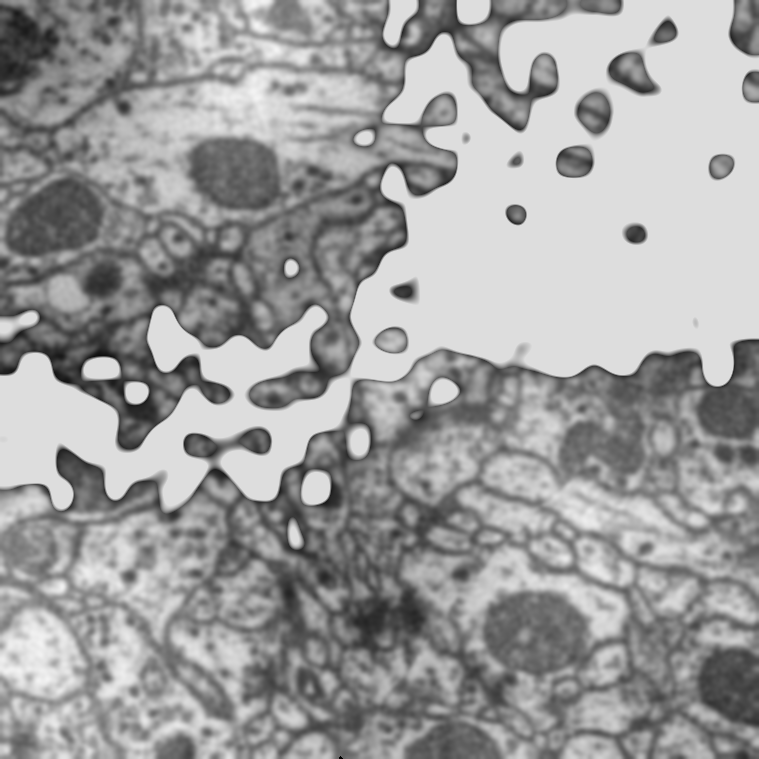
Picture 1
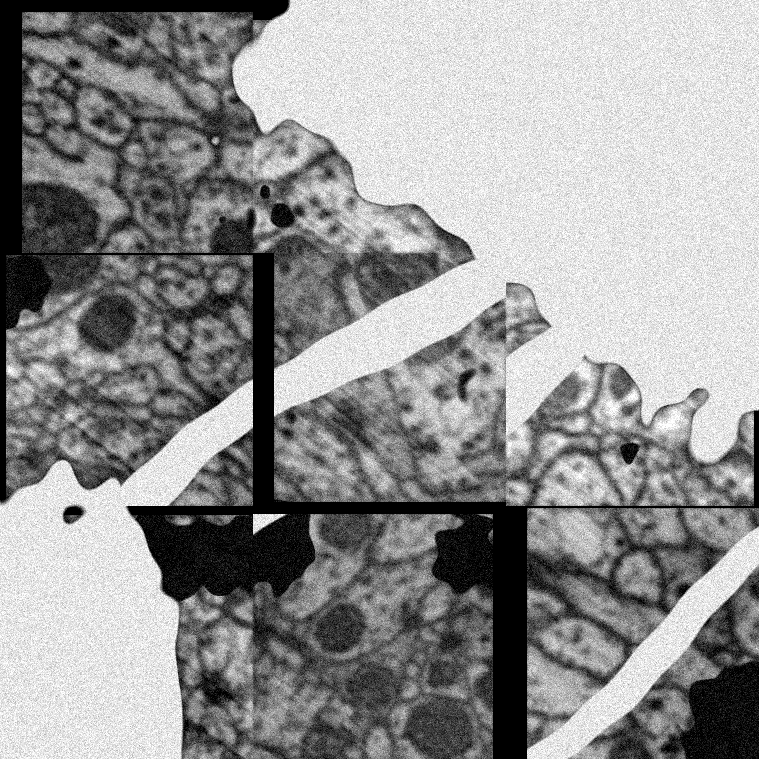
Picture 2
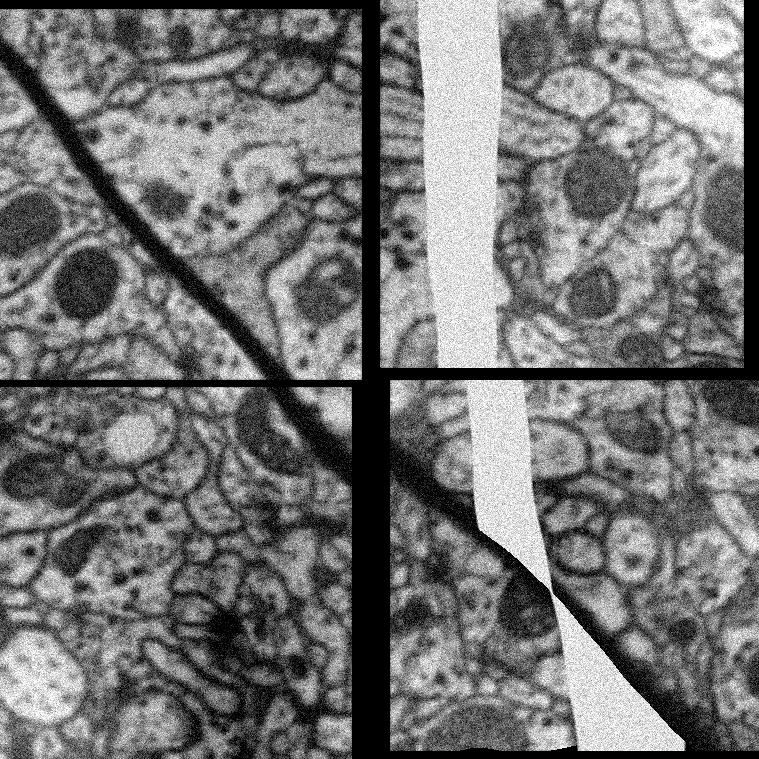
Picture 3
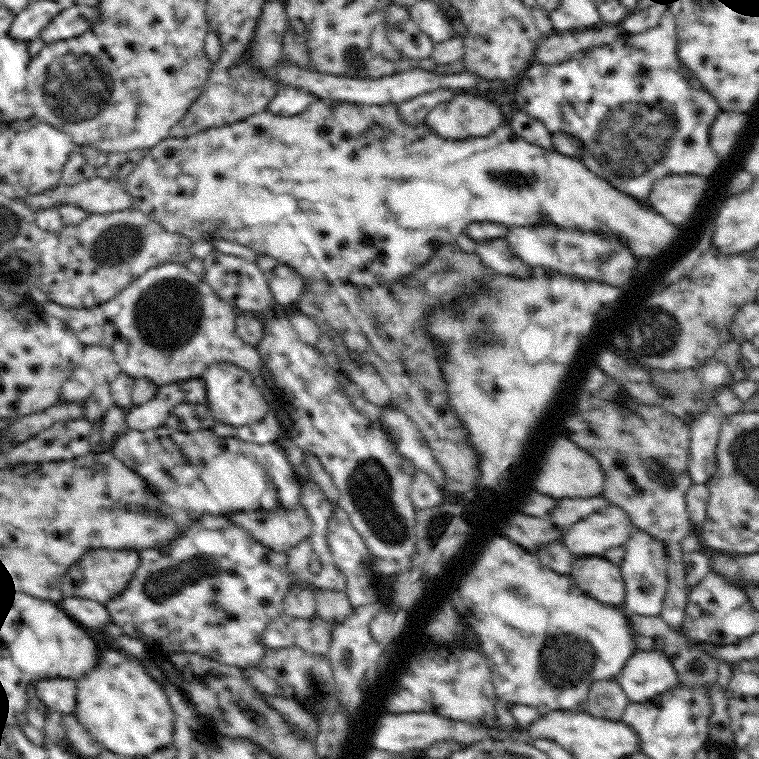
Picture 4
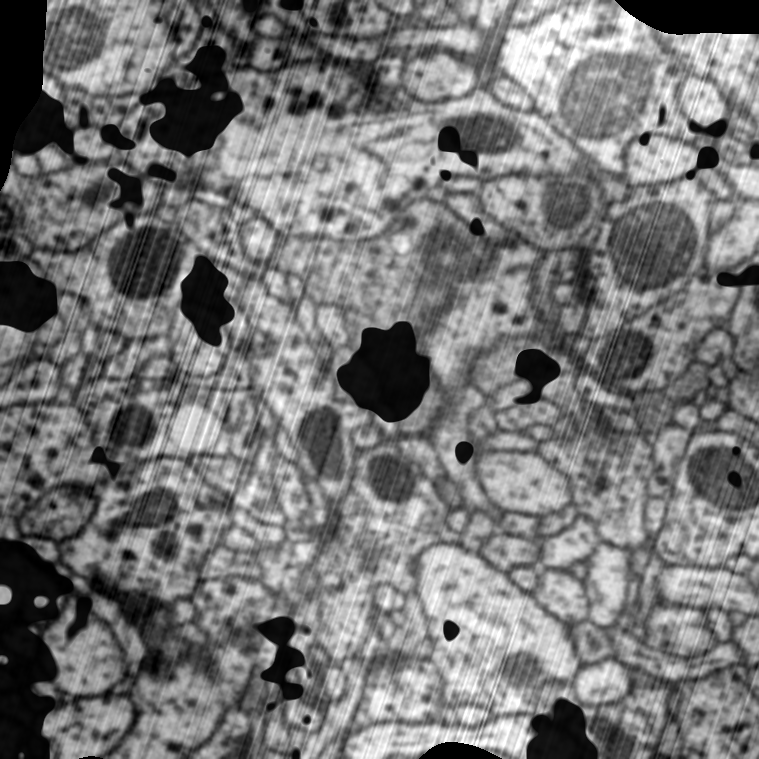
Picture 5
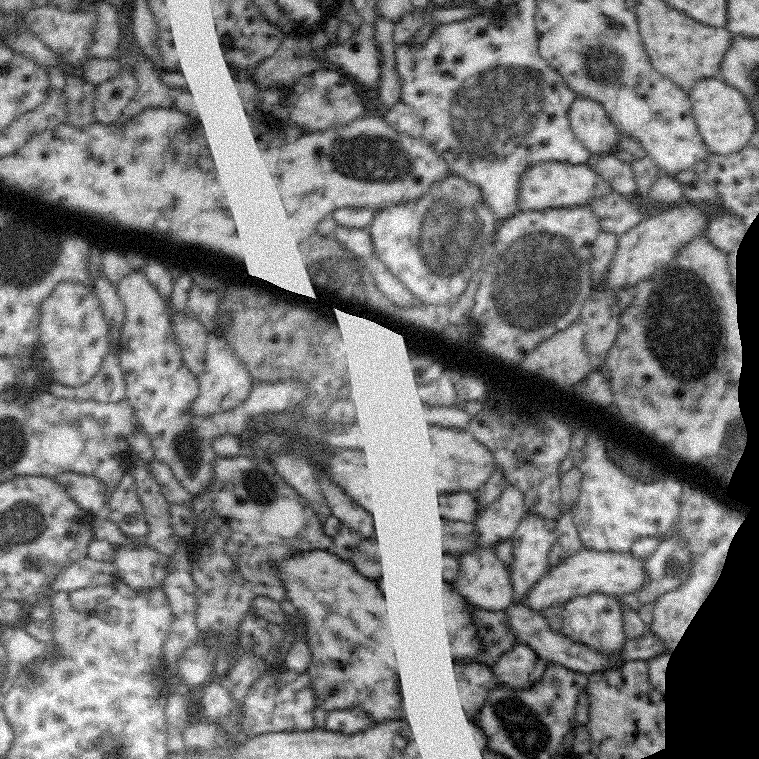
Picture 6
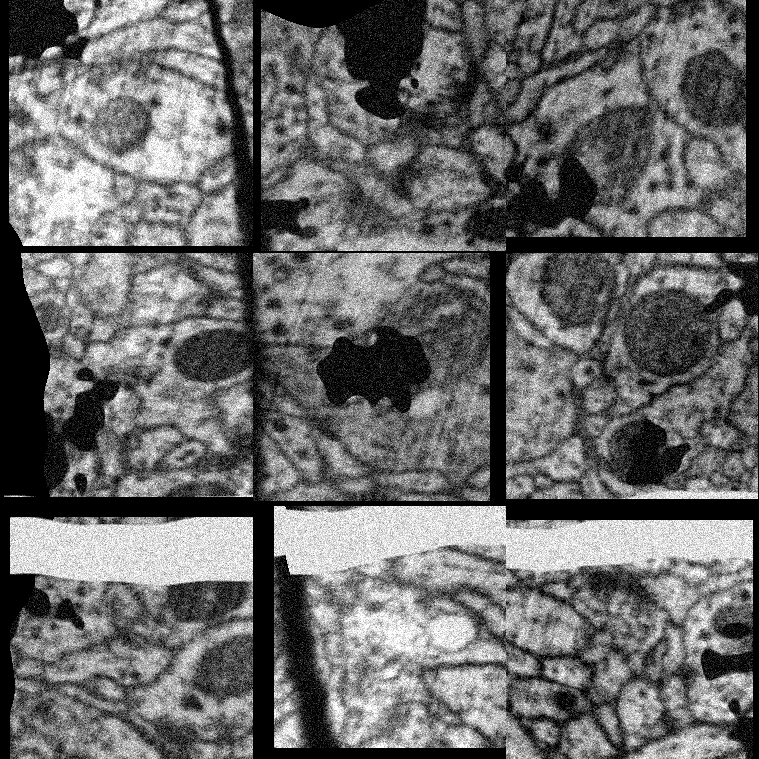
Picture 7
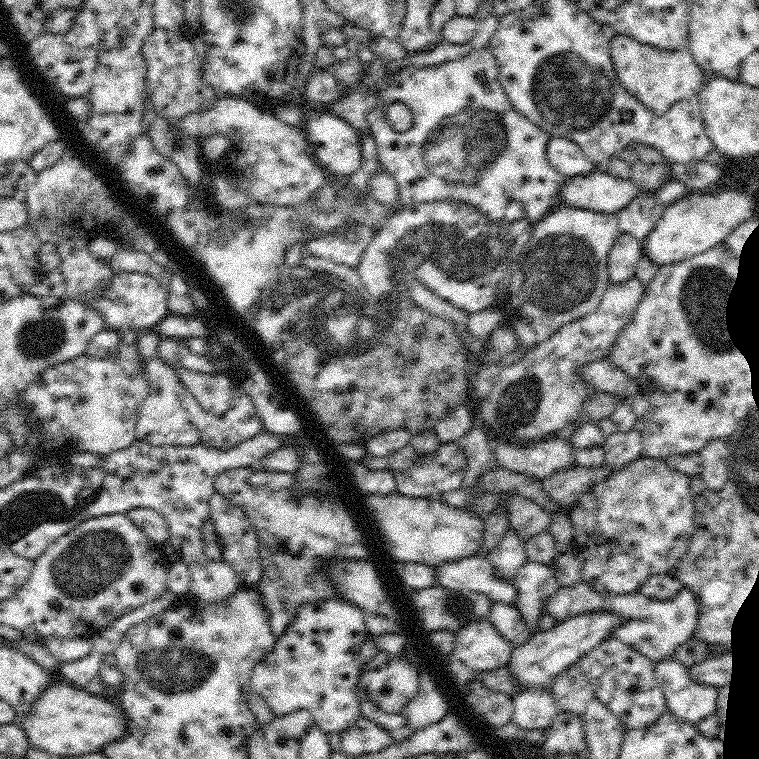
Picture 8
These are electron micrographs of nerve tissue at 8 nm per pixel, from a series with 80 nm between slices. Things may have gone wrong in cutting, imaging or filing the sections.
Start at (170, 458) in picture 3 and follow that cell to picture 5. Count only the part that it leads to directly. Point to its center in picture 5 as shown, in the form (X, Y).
(229, 474)

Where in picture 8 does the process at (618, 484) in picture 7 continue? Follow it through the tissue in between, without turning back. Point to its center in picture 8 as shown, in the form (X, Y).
(542, 460)

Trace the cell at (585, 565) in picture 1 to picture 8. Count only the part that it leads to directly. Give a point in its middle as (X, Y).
(535, 584)

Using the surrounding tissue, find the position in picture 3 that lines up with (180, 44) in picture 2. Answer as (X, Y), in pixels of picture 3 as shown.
(705, 453)

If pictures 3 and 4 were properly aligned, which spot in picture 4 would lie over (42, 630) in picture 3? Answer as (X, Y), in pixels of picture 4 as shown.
(124, 654)

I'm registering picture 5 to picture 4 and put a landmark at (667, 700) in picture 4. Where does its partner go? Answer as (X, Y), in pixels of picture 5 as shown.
(617, 710)

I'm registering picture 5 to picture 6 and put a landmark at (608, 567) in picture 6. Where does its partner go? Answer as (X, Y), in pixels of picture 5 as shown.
(697, 585)

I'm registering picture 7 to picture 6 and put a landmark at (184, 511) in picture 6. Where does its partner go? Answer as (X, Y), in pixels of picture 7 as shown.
(340, 637)

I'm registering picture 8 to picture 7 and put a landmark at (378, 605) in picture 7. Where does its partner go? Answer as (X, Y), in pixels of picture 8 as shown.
(303, 501)

